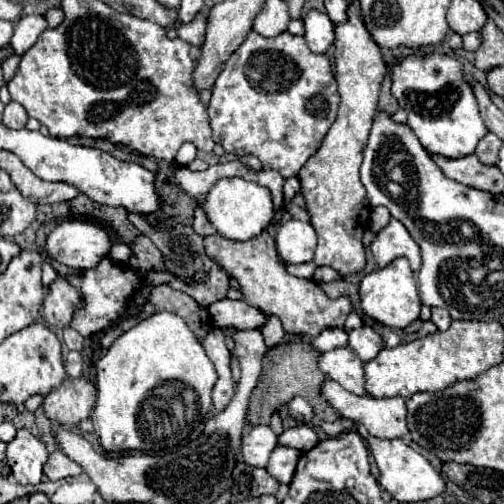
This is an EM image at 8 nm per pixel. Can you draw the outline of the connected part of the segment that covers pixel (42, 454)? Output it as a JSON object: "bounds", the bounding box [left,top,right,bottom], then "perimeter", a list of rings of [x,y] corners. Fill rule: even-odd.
{"bounds":[7,428,47,486],"perimeter":[[[25,428],[17,430],[17,436],[7,444],[7,464],[11,466],[15,480],[23,486],[41,482],[47,456],[45,444]]]}

